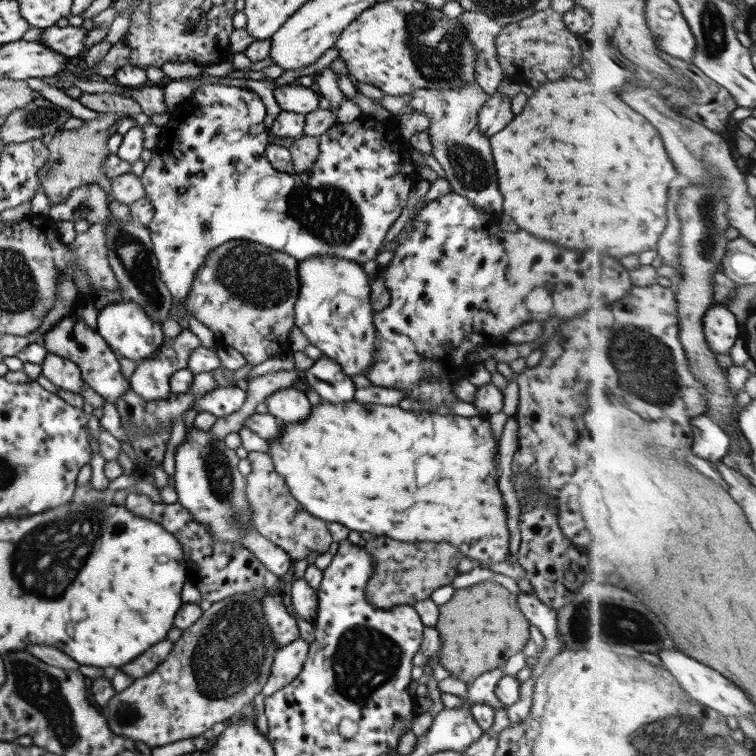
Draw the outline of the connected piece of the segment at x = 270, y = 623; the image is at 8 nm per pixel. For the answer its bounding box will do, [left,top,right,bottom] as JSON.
[260,594,299,648]

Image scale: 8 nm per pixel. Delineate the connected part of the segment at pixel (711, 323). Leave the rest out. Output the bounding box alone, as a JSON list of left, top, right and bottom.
[706,304,739,354]

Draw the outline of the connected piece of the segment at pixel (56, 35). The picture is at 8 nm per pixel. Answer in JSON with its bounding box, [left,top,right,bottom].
[37,24,88,58]

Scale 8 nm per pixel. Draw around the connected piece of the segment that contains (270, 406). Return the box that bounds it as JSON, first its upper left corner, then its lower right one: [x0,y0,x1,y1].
[263,387,311,424]

